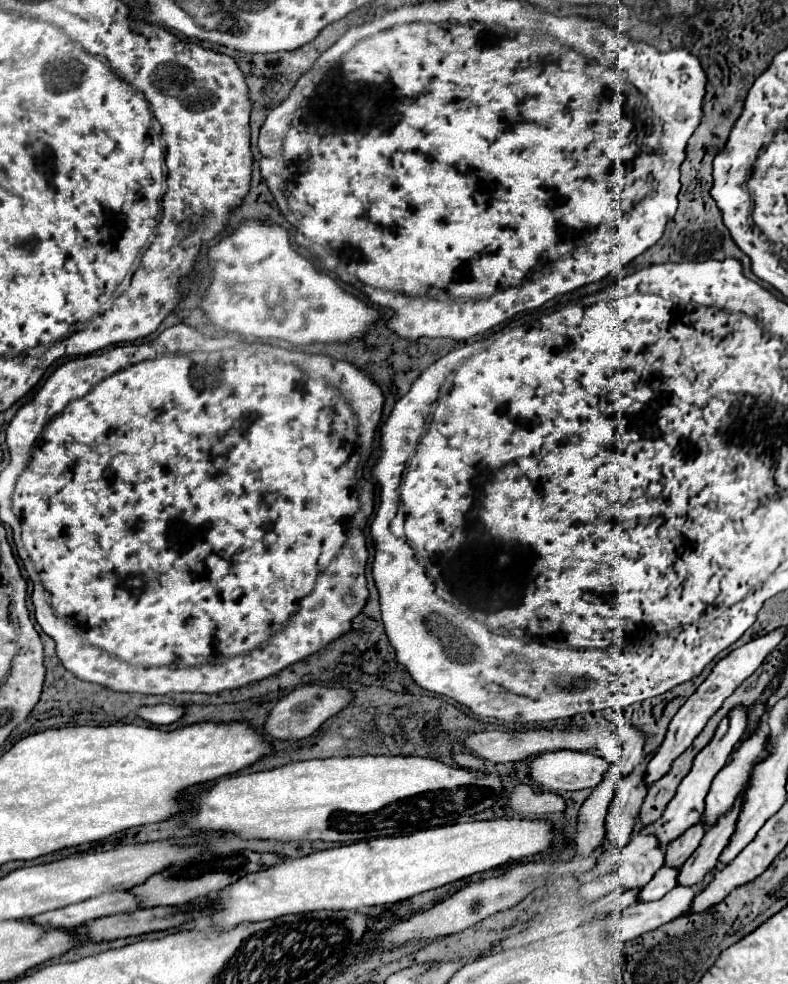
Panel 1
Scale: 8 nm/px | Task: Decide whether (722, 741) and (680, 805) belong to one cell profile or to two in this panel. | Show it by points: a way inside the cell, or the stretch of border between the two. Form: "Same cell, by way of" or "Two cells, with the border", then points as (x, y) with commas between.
Same cell, by way of (707, 774)

